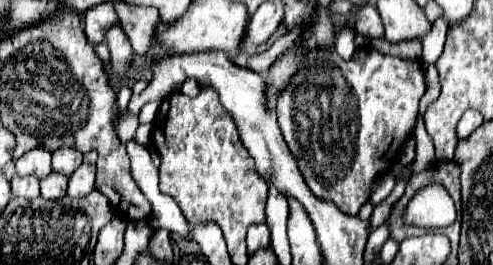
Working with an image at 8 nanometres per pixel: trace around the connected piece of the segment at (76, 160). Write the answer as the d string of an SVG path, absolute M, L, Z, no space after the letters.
M59 148L53 152L53 170L65 176L71 176L83 162L81 152L75 148Z

